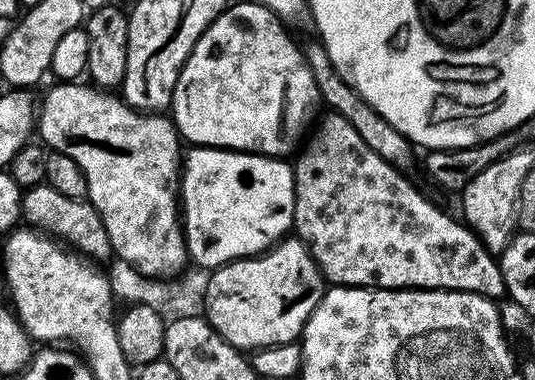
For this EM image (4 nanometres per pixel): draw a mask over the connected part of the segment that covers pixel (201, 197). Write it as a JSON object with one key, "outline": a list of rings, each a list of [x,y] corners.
{"outline":[[[194,147],[180,165],[180,216],[191,262],[213,271],[243,257],[256,257],[291,232],[294,170],[274,155]]]}

